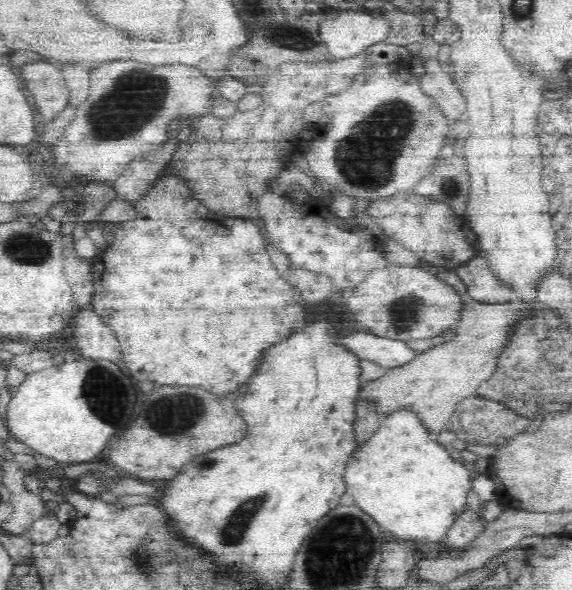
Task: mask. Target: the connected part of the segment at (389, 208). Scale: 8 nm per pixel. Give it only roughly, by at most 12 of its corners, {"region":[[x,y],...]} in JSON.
{"region":[[397,192],[367,212],[415,256],[456,270],[481,254],[447,203]]}

